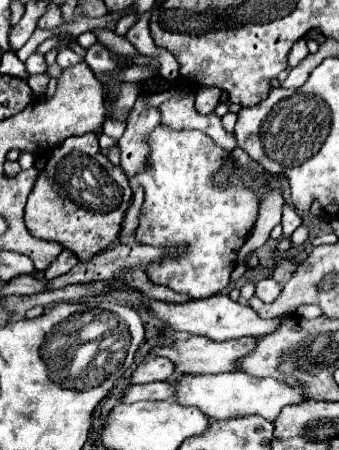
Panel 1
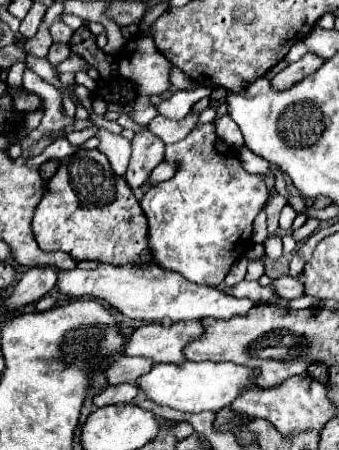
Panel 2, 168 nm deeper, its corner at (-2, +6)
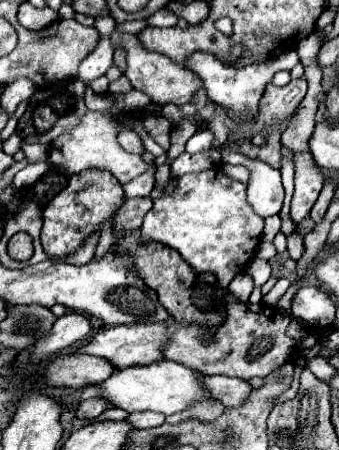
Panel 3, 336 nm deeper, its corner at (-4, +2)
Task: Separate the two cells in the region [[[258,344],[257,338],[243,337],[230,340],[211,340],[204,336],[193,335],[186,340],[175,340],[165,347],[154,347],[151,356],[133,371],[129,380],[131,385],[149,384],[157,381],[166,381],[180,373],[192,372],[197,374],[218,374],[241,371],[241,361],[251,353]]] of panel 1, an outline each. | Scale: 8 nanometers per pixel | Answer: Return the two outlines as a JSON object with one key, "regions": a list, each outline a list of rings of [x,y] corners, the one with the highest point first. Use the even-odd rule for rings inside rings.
{"regions":[[[[193,335],[188,340],[177,339],[171,345],[154,347],[151,353],[172,360],[176,375],[186,372],[192,372],[193,375],[218,374],[241,371],[241,361],[248,353],[256,349],[257,344],[257,338],[253,337],[217,341],[204,336]]],[[[151,354],[133,371],[129,380],[131,385],[166,381],[176,376],[172,360]]]]}

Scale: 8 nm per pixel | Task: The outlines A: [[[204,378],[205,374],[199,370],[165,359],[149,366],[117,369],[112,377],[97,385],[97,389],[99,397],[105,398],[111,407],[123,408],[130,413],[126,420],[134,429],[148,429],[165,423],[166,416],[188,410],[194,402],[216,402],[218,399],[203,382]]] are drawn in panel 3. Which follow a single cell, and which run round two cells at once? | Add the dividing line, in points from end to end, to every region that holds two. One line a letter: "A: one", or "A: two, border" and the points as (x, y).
A: two, border (130, 413), (137, 410), (151, 410), (165, 416)

